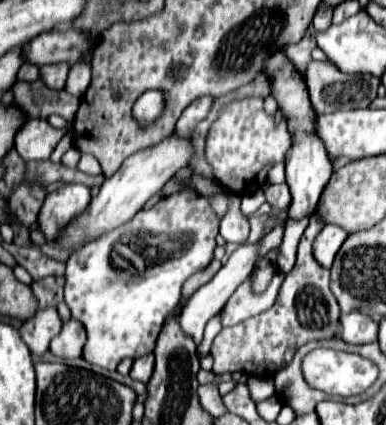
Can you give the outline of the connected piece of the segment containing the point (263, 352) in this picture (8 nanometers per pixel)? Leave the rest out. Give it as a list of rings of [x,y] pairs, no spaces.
[[[315,212],[309,218],[309,226],[301,236],[297,262],[293,270],[285,276],[285,282],[277,296],[277,304],[273,304],[269,312],[263,312],[253,320],[245,320],[245,324],[223,328],[217,334],[211,346],[211,356],[215,358],[213,374],[225,372],[245,372],[251,376],[273,374],[277,372],[277,368],[285,366],[289,358],[293,358],[295,350],[301,344],[333,336],[333,332],[339,330],[339,304],[329,288],[329,270],[323,268],[313,256],[313,242],[323,226],[325,226],[323,218],[319,216],[319,212]]]

